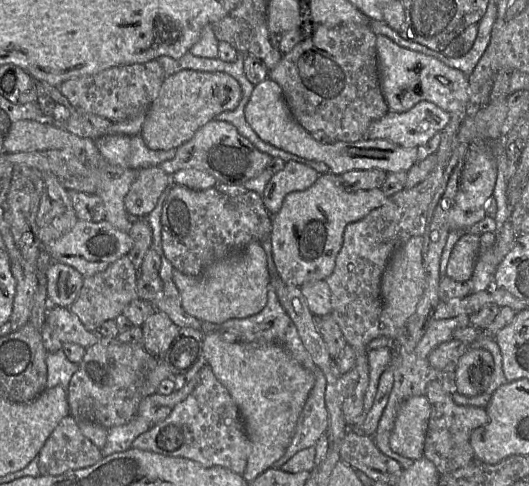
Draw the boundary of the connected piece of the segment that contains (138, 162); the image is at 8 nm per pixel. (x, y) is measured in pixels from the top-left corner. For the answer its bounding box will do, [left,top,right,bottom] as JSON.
[95,135,176,169]

